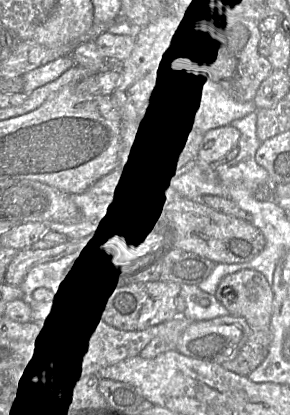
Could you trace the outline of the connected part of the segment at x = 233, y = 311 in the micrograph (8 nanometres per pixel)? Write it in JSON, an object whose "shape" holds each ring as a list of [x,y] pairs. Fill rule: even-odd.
{"shape":[[[242,269],[224,277],[216,290],[215,297],[227,308],[231,315],[244,318],[251,328],[251,334],[231,361],[221,365],[236,374],[248,376],[268,355],[273,339],[271,317],[274,293],[266,277],[254,269]]]}

